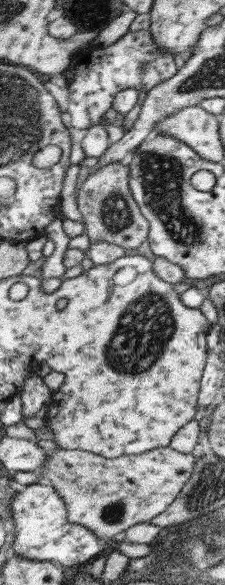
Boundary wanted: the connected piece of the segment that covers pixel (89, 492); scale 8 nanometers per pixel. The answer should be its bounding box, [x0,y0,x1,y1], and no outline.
[36,447,193,541]

